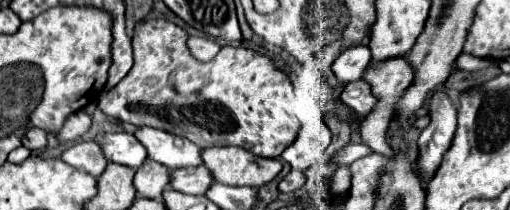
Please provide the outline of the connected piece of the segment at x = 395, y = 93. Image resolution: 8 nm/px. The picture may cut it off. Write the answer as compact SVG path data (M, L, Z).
M395 58L395 60L387 60L387 64L383 64L383 68L367 68L367 76L363 76L371 88L373 88L373 94L377 98L377 106L373 108L373 112L365 118L365 122L361 124L361 138L363 138L363 144L371 146L375 152L379 152L383 156L389 159L396 157L395 153L388 144L385 144L385 132L381 130L387 130L395 110L397 110L397 104L399 100L403 98L403 94L407 92L407 88L415 82L415 70L413 66L405 60L405 58Z

